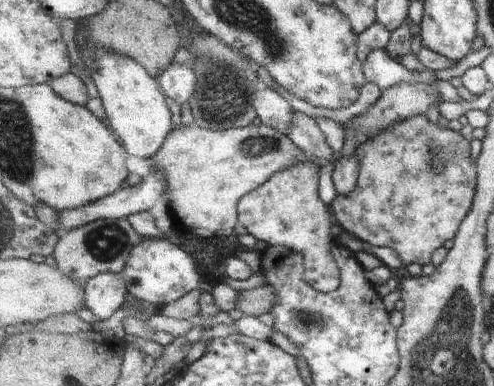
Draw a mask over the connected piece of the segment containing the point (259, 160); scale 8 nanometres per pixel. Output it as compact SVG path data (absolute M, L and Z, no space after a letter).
M255 124L239 129L227 131L213 131L194 125L175 129L169 138L165 140L161 152L151 159L152 167L161 168L167 172L169 178L169 202L168 213L172 216L175 224L181 229L196 232L203 229L213 235L232 233L235 226L239 226L240 216L238 205L243 196L249 195L258 187L264 186L273 176L293 168L301 162L313 164L317 170L321 166L321 157L311 156L305 150L298 148L287 136L278 132L275 128Z

